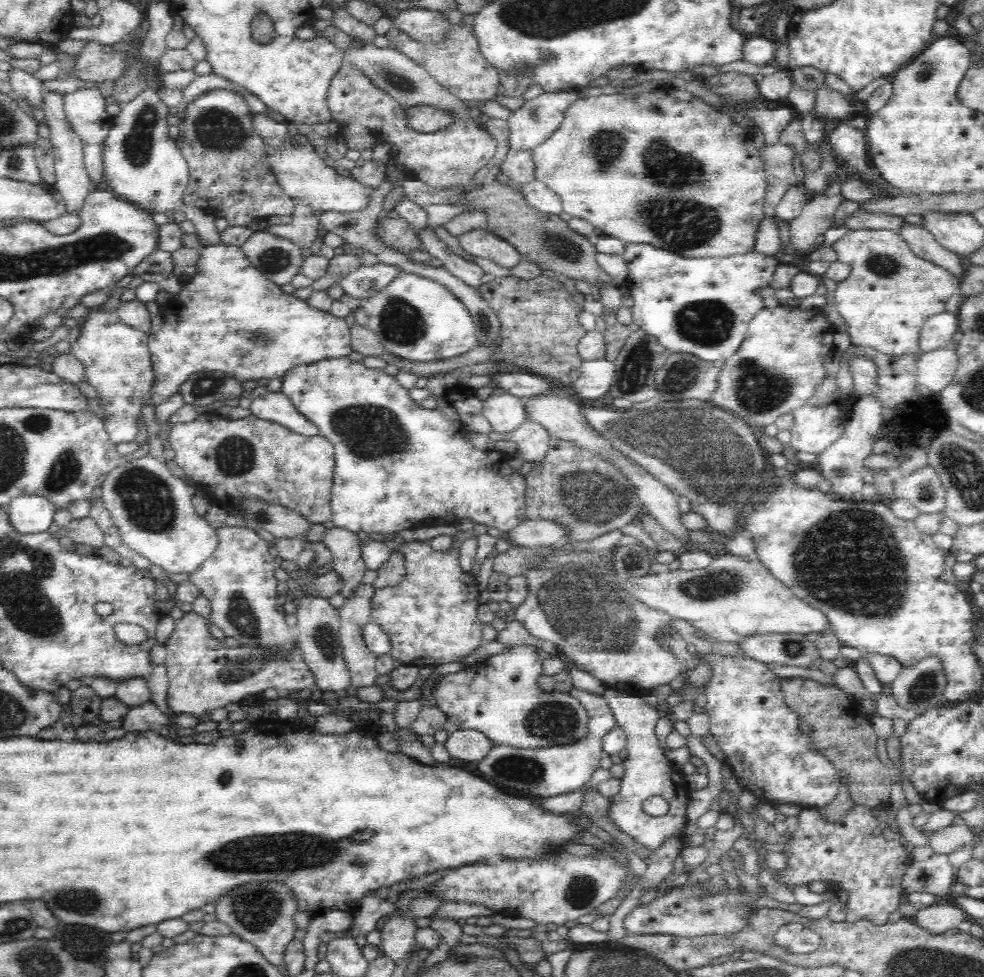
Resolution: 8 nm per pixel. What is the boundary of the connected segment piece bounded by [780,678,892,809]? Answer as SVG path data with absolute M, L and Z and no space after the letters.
M806 678L781 679L784 700L801 723L812 727L811 744L837 770L854 804L882 809L890 806L891 785L888 769L876 753L878 737L873 720L865 714L858 699L838 685L828 685Z

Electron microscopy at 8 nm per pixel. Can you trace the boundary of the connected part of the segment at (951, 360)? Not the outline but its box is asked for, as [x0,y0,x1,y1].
[917,347,959,392]

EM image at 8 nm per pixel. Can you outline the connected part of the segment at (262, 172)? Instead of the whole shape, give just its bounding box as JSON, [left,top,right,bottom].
[175,90,294,226]

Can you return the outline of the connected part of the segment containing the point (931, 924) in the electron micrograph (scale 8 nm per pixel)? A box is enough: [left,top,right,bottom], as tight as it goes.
[911,903,968,935]

